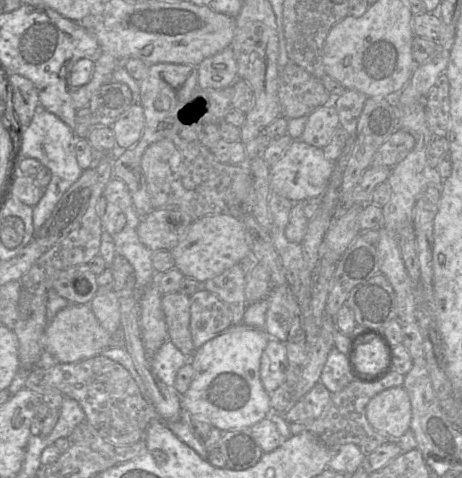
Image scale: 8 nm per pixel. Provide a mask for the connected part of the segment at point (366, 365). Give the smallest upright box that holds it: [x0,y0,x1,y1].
[353,334,387,373]

